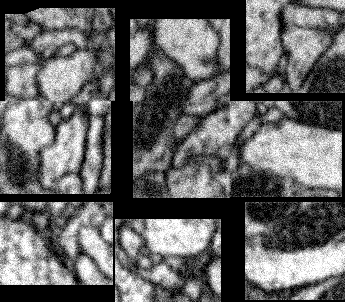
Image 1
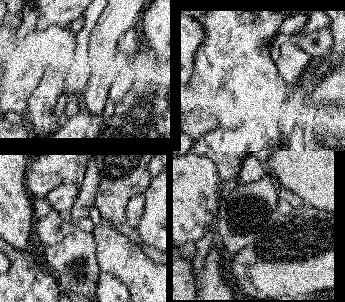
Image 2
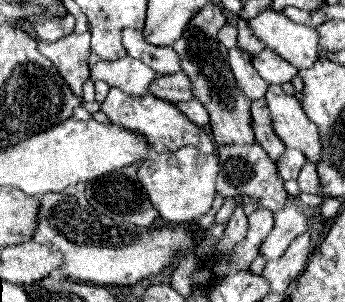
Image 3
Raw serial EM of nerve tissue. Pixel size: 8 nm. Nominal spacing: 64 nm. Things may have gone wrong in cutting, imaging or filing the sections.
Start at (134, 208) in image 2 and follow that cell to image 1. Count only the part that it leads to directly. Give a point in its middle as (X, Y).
(130, 241)

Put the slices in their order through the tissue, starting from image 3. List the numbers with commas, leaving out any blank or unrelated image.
3, 1, 2

